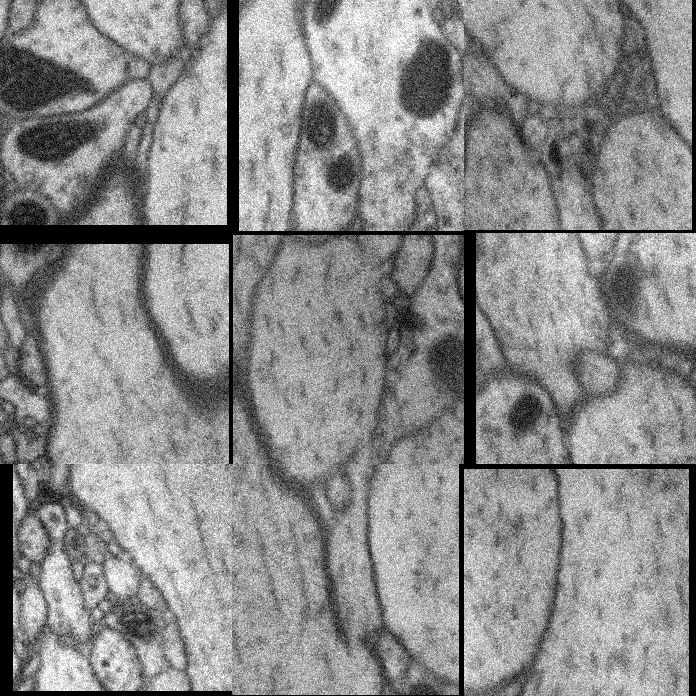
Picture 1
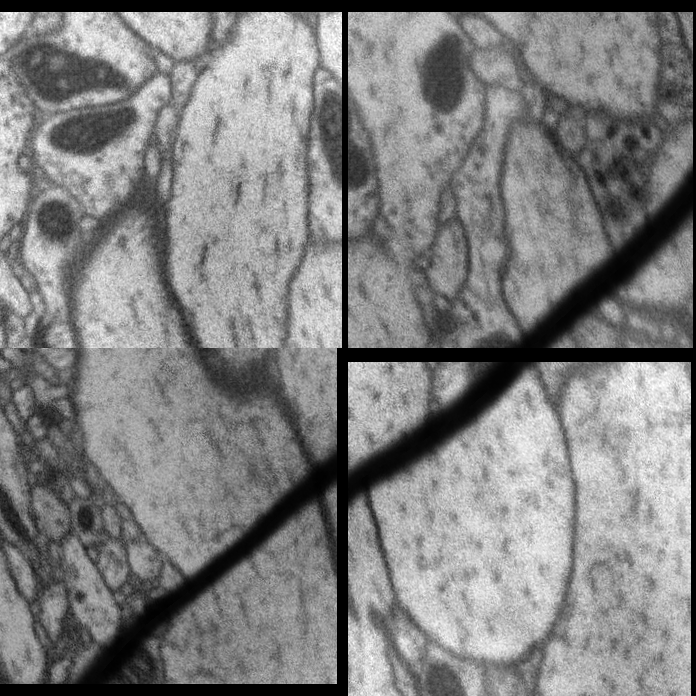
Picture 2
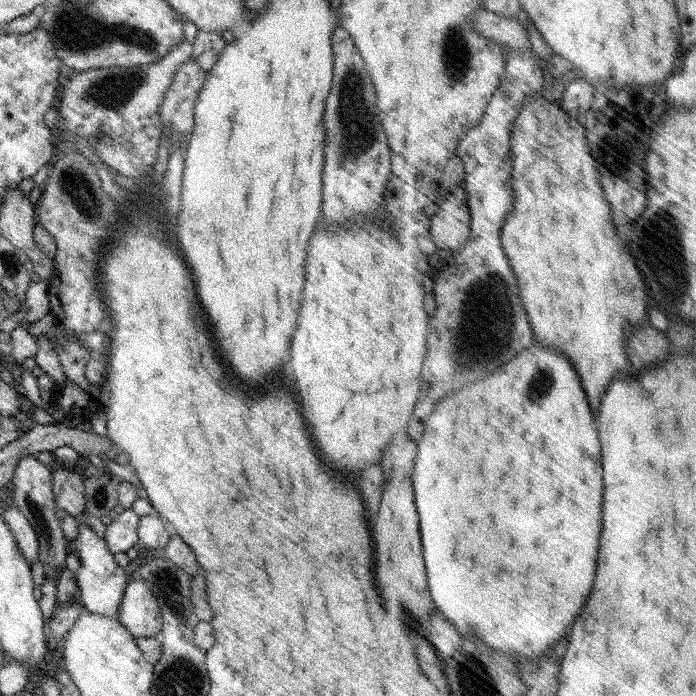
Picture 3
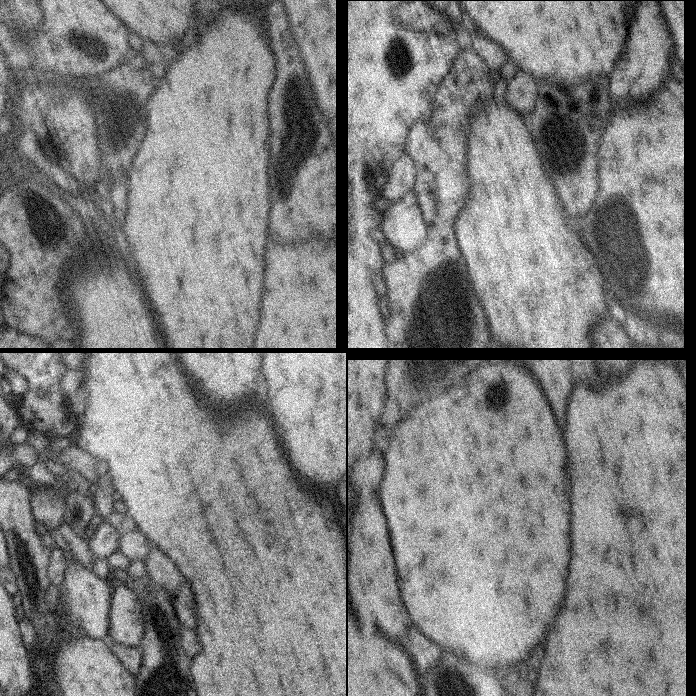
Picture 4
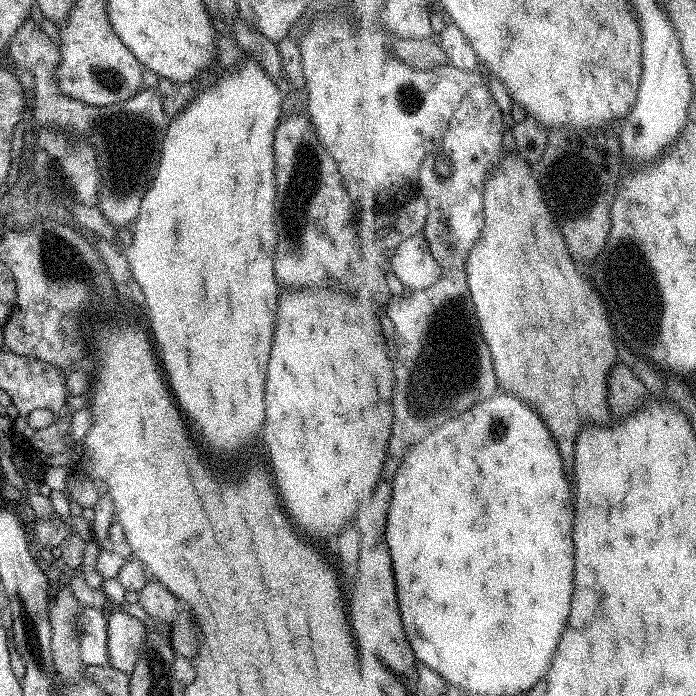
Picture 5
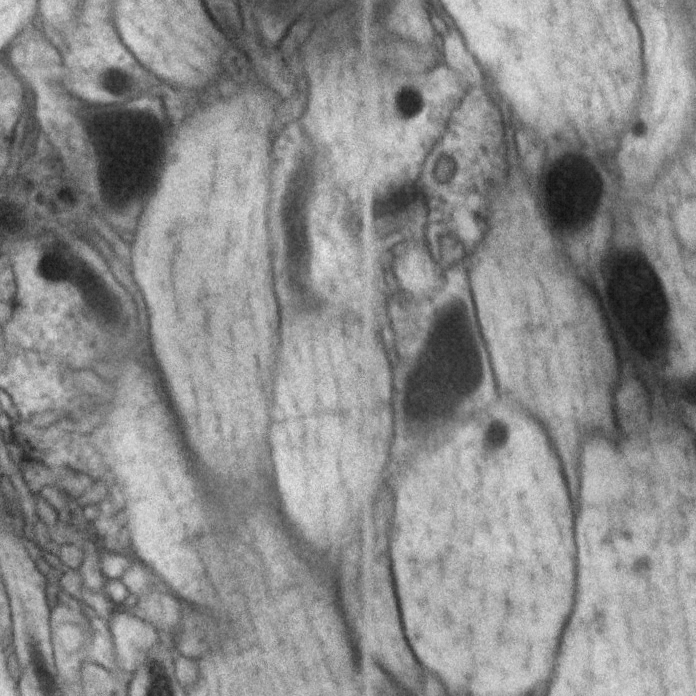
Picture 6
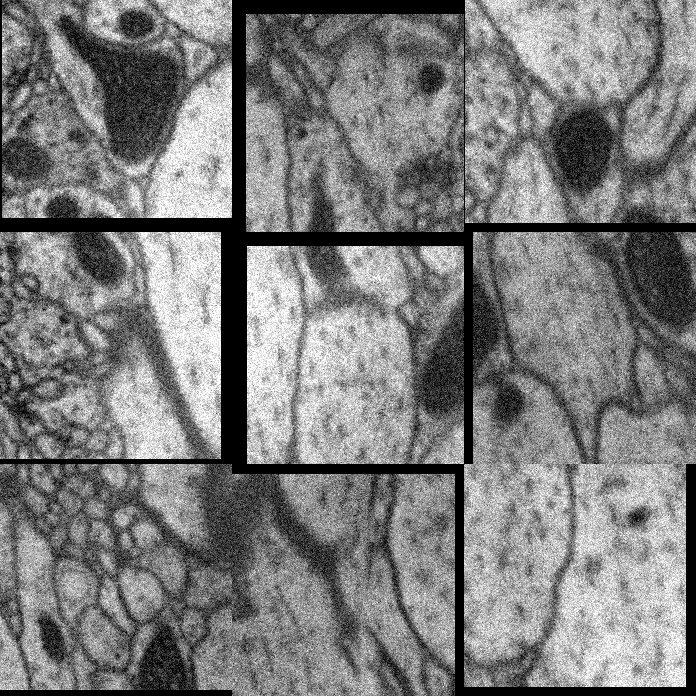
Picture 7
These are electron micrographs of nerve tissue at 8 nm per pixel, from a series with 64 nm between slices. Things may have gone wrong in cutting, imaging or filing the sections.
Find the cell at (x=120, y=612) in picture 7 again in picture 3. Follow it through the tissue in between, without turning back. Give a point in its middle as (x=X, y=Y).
(x=100, y=580)

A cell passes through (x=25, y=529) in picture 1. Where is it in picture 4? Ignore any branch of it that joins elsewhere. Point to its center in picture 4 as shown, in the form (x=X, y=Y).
(x=48, y=505)

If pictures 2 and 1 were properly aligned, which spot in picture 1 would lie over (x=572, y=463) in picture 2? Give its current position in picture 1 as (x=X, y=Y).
(x=560, y=503)

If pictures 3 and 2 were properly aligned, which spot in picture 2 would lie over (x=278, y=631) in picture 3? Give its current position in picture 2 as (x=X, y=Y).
(x=240, y=622)

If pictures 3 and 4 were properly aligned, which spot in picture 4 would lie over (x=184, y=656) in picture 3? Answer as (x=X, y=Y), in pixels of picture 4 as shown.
(x=167, y=665)

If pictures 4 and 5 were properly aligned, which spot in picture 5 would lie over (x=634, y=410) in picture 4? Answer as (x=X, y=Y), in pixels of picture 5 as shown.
(x=638, y=436)

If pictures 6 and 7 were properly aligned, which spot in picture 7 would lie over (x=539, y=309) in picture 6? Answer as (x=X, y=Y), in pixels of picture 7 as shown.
(x=556, y=269)

